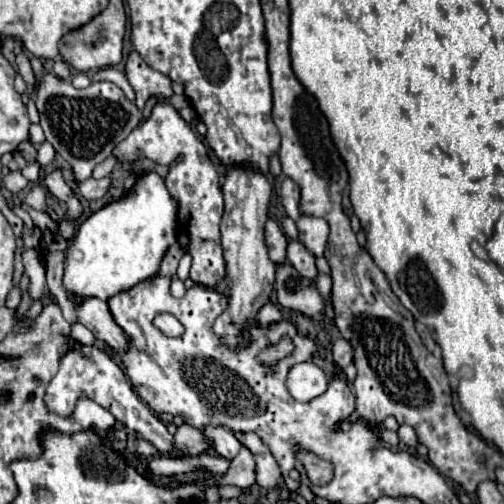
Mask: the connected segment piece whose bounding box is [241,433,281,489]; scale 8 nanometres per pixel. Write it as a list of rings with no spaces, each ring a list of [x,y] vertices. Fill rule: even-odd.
[[[243,433],[243,441],[241,443],[255,457],[255,463],[257,463],[257,485],[261,485],[265,489],[273,489],[281,479],[281,471],[279,471],[279,465],[275,461],[275,457],[271,455],[271,451],[263,445],[263,441],[259,437],[255,437],[255,433]]]

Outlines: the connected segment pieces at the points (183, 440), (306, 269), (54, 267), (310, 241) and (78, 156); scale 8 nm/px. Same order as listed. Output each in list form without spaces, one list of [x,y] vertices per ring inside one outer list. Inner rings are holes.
[[[183,423],[181,427],[177,427],[177,433],[173,435],[173,449],[163,453],[165,457],[177,459],[177,453],[183,453],[187,457],[195,457],[201,455],[209,449],[209,441],[203,437],[203,433],[187,423]]]
[[[289,241],[287,249],[287,261],[307,279],[315,281],[317,277],[317,267],[315,267],[315,257],[299,243],[299,241]]]
[[[53,251],[53,253],[47,253],[47,255],[45,255],[47,285],[49,285],[51,295],[57,299],[57,303],[59,303],[59,307],[61,307],[61,311],[63,311],[63,317],[65,317],[69,323],[77,323],[75,307],[73,307],[67,291],[65,291],[63,285],[61,285],[61,279],[63,279],[63,259],[65,259],[65,253],[63,253],[63,251]]]
[[[301,215],[301,219],[297,221],[297,229],[299,229],[299,241],[315,257],[321,257],[323,251],[325,251],[327,237],[329,237],[329,225],[327,225],[327,221],[323,221],[319,217]]]
[[[47,73],[41,77],[41,87],[35,91],[35,103],[41,115],[43,133],[55,151],[73,167],[75,183],[89,179],[93,167],[105,161],[113,147],[121,143],[143,119],[141,109],[109,81],[95,81],[87,89],[75,89],[71,81]]]

